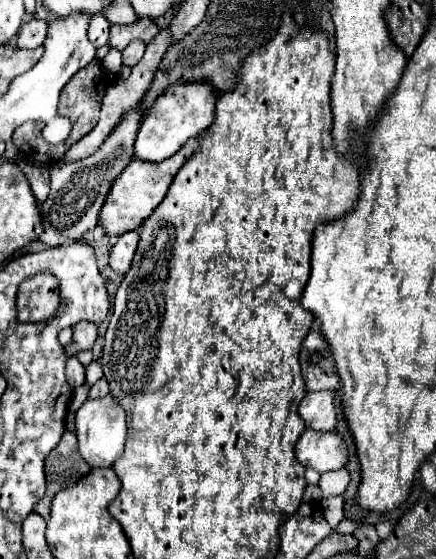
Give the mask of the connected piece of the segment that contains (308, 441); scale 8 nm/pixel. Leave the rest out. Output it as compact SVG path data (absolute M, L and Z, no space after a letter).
M305 429L295 445L295 457L303 467L311 467L319 473L335 471L347 465L347 449L335 431L323 433Z

